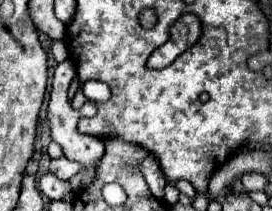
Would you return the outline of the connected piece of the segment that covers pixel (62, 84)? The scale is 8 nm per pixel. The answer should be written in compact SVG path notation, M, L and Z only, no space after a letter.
M67 59L58 64L56 73L54 73L54 81L52 81L52 93L50 93L48 117L46 117L46 119L48 119L48 125L50 125L52 141L56 141L58 145L62 145L64 157L74 159L74 161L80 161L80 163L86 167L82 173L78 173L78 175L74 175L74 177L70 179L72 187L78 191L78 189L82 189L82 187L86 187L86 185L90 185L90 183L94 181L94 163L96 163L98 159L102 159L102 155L104 155L104 143L102 143L102 139L92 137L92 135L82 135L82 133L78 133L78 129L76 129L78 119L80 119L80 117L93 117L97 113L97 107L89 101L81 108L81 114L80 110L72 109L70 99L68 99L68 87L70 87L70 83L72 83L74 77L76 77L76 71L74 71L74 63L72 63L71 59Z

